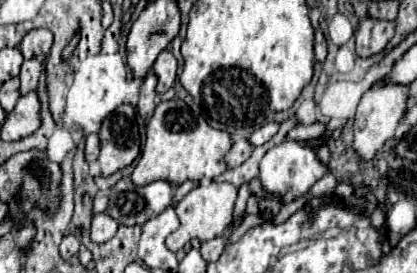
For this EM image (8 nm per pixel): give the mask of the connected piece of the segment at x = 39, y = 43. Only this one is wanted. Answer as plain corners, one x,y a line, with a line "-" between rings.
32,29
24,35
24,39
20,41
18,49
22,51
24,59
36,57
36,55
48,55
52,47
52,33
48,29

